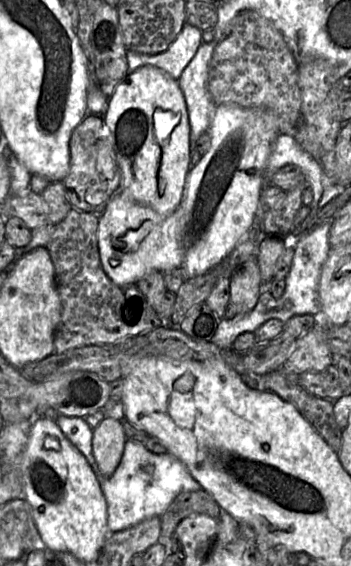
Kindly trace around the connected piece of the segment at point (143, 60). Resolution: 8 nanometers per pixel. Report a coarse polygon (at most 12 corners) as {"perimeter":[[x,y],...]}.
{"perimeter":[[185,23],[164,52],[127,50],[128,73],[162,69],[178,81],[202,44],[202,31]]}

